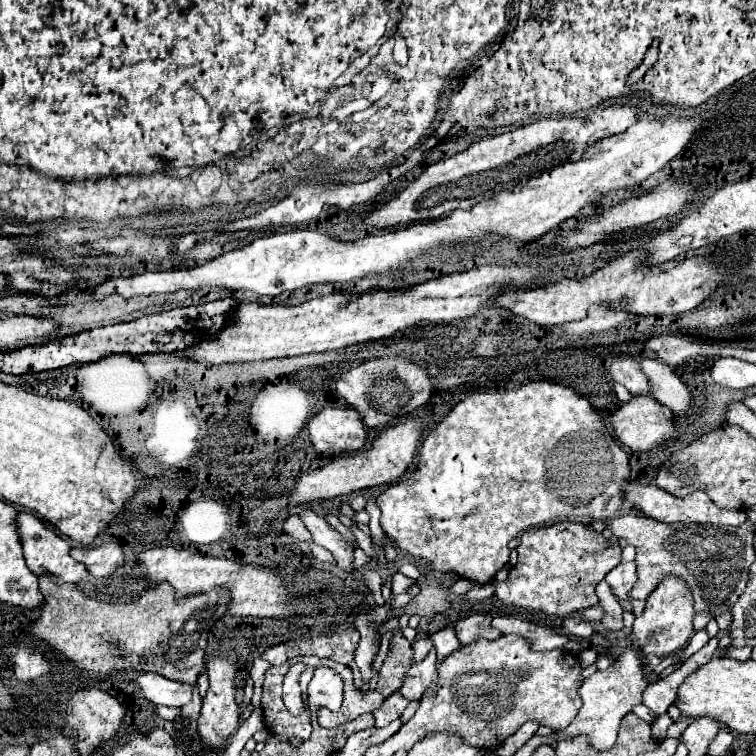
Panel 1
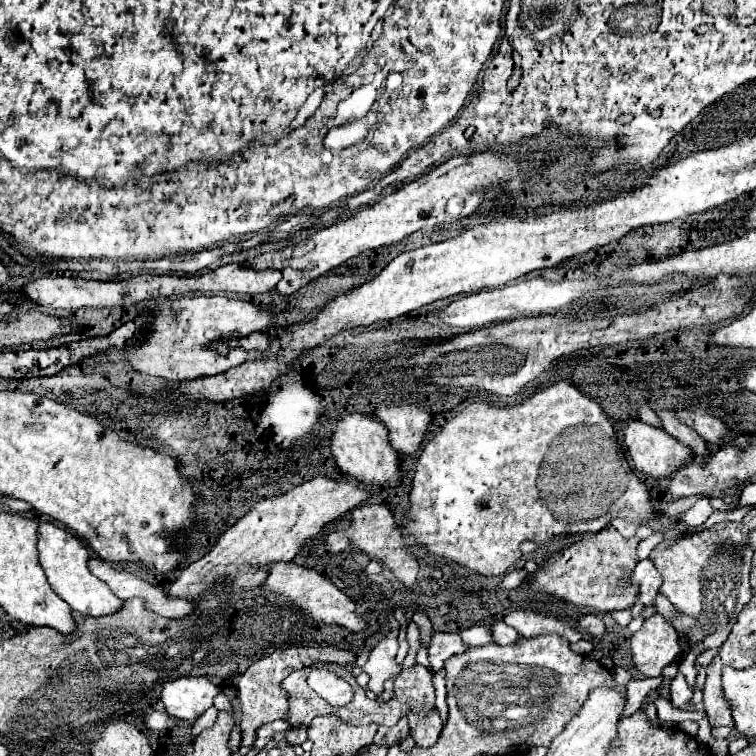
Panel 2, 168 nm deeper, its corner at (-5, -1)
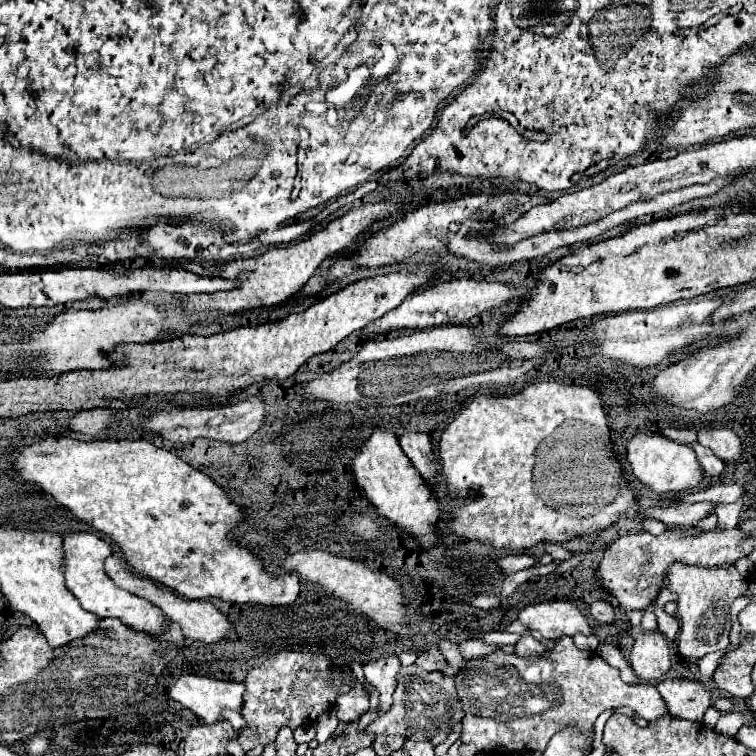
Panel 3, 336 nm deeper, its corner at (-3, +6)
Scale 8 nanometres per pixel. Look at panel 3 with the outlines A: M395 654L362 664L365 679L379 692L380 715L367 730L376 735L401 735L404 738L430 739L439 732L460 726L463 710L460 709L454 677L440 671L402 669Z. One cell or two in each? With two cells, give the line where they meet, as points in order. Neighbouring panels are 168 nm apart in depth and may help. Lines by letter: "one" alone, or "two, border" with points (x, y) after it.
A: two, border (401, 668), (395, 678), (396, 684), (391, 695), (392, 702), (380, 714)

